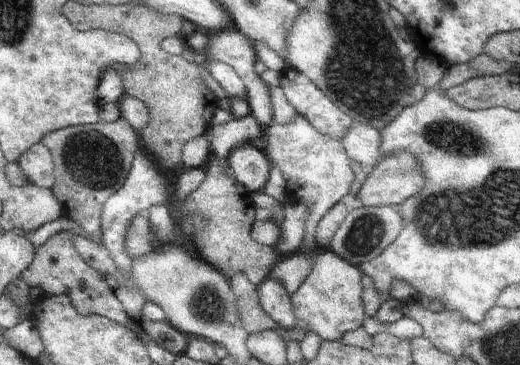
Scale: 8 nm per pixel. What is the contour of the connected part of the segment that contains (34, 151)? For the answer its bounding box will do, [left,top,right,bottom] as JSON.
[17,143,54,189]

